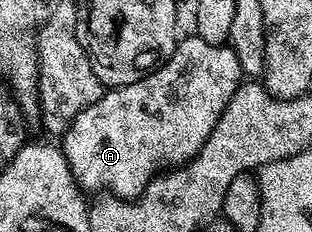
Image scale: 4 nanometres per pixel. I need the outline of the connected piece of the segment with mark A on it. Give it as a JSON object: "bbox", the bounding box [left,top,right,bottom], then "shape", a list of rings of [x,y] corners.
{"bbox":[62,36,242,200],"shape":[[[189,36],[189,38],[181,37],[177,41],[170,60],[163,62],[157,70],[150,72],[142,80],[134,80],[134,84],[105,89],[104,94],[97,102],[90,104],[90,108],[78,112],[78,116],[74,116],[70,128],[62,136],[62,149],[70,166],[70,172],[76,178],[76,183],[85,192],[100,190],[96,192],[107,192],[113,198],[127,198],[129,200],[138,197],[152,183],[152,179],[165,168],[183,165],[189,159],[196,157],[196,154],[202,148],[202,144],[206,144],[206,140],[210,140],[210,132],[214,132],[214,124],[218,124],[218,120],[222,116],[226,104],[230,104],[234,92],[241,85],[242,75],[240,65],[238,64],[238,56],[234,56],[231,46],[227,44],[223,46],[206,44],[206,40],[195,36]]]}

